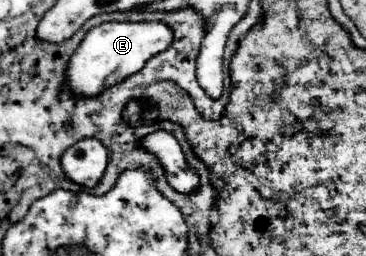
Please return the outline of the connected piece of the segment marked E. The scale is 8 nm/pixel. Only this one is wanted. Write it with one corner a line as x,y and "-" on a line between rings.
125,21
101,23
93,27
77,47
67,67
67,87
75,87
79,95
99,95
103,87
111,87
125,77
137,73
147,59
165,51
173,43
173,29
161,21

